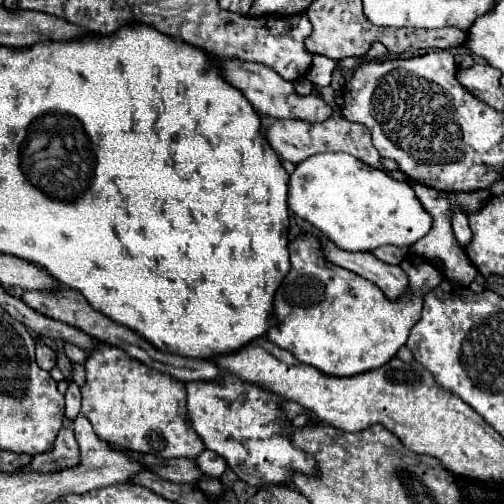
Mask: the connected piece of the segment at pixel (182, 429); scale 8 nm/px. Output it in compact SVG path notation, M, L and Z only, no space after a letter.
M100 343L98 349L88 355L82 415L90 419L96 435L108 443L162 459L172 459L168 455L196 459L206 447L188 423L184 395L184 383L142 365L114 345Z

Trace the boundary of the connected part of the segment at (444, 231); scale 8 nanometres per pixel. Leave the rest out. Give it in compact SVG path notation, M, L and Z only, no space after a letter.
M410 181L410 187L414 189L418 201L422 203L422 207L430 213L432 217L432 229L426 237L422 237L418 243L414 243L414 251L422 257L428 257L428 259L440 259L444 263L444 277L452 283L458 283L462 287L468 287L474 277L476 277L476 267L470 263L466 251L462 247L458 247L458 241L454 239L454 233L452 233L452 217L454 217L454 205L460 205L464 209L468 209L468 213L474 213L478 211L490 197L492 193L488 189L482 189L482 191L472 191L472 193L444 193L444 191L438 191L438 189L432 189L432 187L426 187L422 183L414 183Z

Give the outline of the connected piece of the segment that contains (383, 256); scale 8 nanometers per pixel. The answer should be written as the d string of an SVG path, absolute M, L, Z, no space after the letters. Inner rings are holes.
M378 247L376 251L372 251L372 255L384 263L400 265L400 261L404 259L404 249L400 249L400 247Z

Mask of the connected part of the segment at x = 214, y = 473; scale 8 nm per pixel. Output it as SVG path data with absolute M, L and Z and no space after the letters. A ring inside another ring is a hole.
M206 449L198 459L196 459L196 465L202 469L202 473L204 475L208 475L208 477L220 477L224 471L226 471L226 461L218 455L218 453L214 453L214 451L210 451L210 449Z

